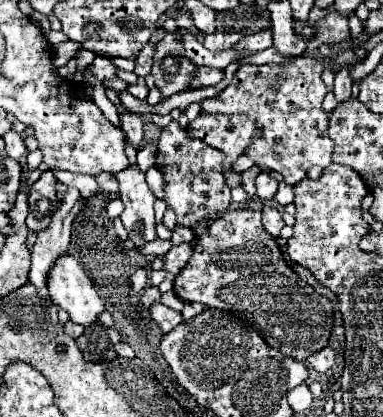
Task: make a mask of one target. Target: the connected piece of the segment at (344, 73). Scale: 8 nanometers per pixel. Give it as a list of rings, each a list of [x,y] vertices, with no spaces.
[[[348,65],[348,67],[342,67],[336,71],[336,83],[334,83],[334,95],[336,95],[336,101],[340,103],[342,99],[348,99],[348,95],[352,93],[352,77],[350,77],[350,71],[352,71],[354,65]]]

